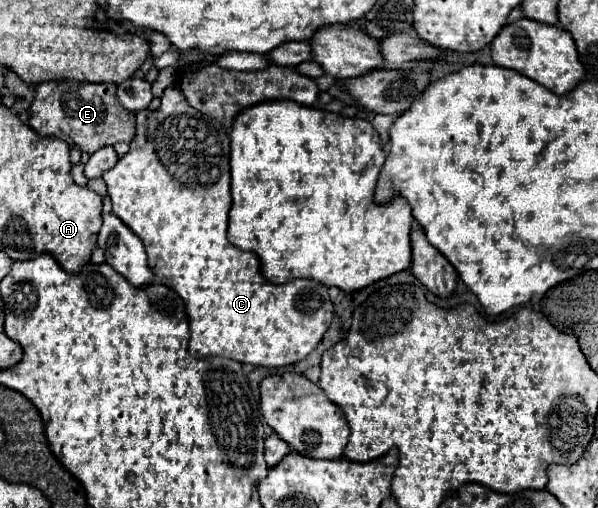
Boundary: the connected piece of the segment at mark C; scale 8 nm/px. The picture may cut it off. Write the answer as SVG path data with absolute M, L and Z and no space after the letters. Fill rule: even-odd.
M170 85L164 91L158 111L136 113L136 139L130 143L130 151L102 179L112 199L112 213L142 239L156 279L182 297L190 325L188 353L192 357L206 359L218 355L242 365L284 367L302 361L320 343L334 315L328 289L310 279L272 285L260 273L254 253L240 251L228 243L226 227L232 203L230 137L218 121L192 111L178 85Z

